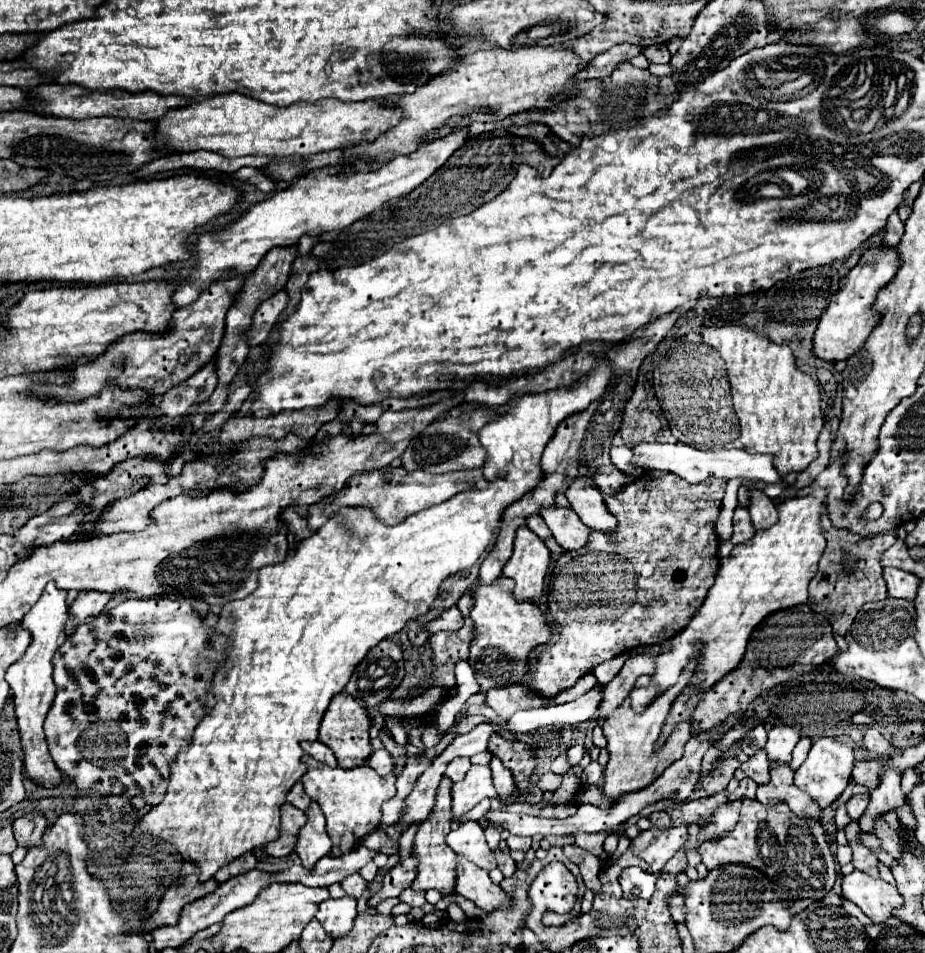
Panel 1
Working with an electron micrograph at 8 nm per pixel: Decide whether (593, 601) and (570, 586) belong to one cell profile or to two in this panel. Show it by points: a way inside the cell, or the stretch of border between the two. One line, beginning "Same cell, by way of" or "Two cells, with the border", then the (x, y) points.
Same cell, by way of (580, 598)

